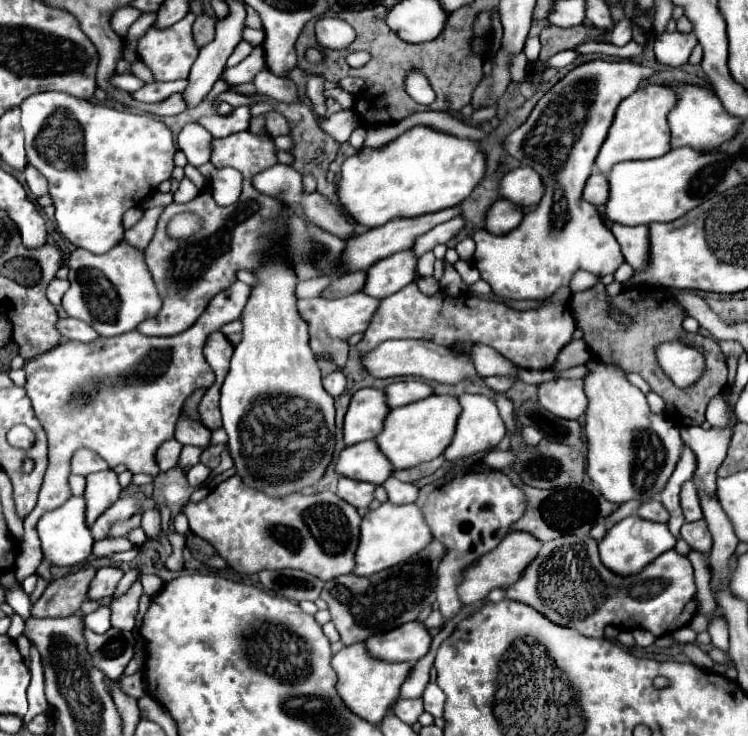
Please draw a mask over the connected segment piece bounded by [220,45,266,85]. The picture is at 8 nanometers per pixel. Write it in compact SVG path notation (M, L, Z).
M254 47L254 51L250 53L250 57L246 57L242 63L238 63L236 67L228 67L224 73L222 73L222 81L226 81L228 85L240 85L242 83L248 83L248 81L254 81L254 75L258 71L262 71L266 67L264 63L264 51L262 47Z

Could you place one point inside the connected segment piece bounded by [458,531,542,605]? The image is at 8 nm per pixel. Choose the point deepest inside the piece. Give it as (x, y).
(498, 569)

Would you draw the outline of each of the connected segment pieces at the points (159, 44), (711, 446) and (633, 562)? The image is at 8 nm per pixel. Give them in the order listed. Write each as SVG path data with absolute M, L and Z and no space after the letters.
M186 15L182 21L174 23L168 29L158 29L150 27L140 39L138 39L138 57L152 69L156 81L176 81L176 79L186 79L190 73L190 67L194 59L198 57L198 47L194 43L194 33L192 33L192 23L194 15Z
M682 427L682 441L694 451L698 459L698 467L694 473L694 485L700 491L714 493L716 491L716 469L722 463L722 455L726 455L730 443L732 427L726 429L702 429L702 427Z
M632 515L606 531L604 539L598 543L598 551L600 551L602 563L610 571L616 571L616 575L636 575L648 563L652 563L658 555L672 549L674 545L676 545L676 537L670 533L668 525L644 521L638 515Z

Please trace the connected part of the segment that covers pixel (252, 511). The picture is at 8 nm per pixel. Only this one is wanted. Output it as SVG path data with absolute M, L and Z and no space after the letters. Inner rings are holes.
M238 475L222 481L206 499L192 503L188 501L182 507L182 513L190 521L190 529L196 537L210 543L216 553L238 573L258 573L262 569L300 569L322 581L330 581L338 575L354 571L354 551L360 539L360 521L358 511L330 491L316 495L288 495L282 499L268 497L262 491L246 487Z

